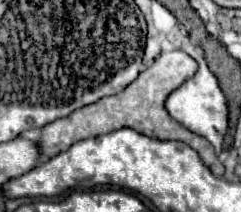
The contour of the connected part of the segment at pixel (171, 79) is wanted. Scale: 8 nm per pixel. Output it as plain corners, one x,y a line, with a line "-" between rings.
166,51
160,53
154,61
154,65
150,65
146,71
142,71
138,75
138,79
128,85
124,91
120,91
118,95
112,97
104,97
92,105
86,105
84,109
78,109
76,113
70,113
64,119
58,119
50,125
46,125
42,129
40,135
40,147
42,147
42,155
46,157
54,157
66,149
70,149
76,141
88,139
88,137
98,137
104,133
112,133
116,129
122,127
130,127
136,129
138,133
144,133
148,137
156,137
156,139
176,139
176,141
184,141
188,143
192,149
196,149
202,157
202,161
208,165
208,169
216,175
216,177
224,177
224,165
218,161
212,145
208,139
188,131
184,125
180,125
176,119
172,119
166,111
166,99
168,93
176,91
188,77
192,77
196,73
198,65
196,61
184,53
184,51

